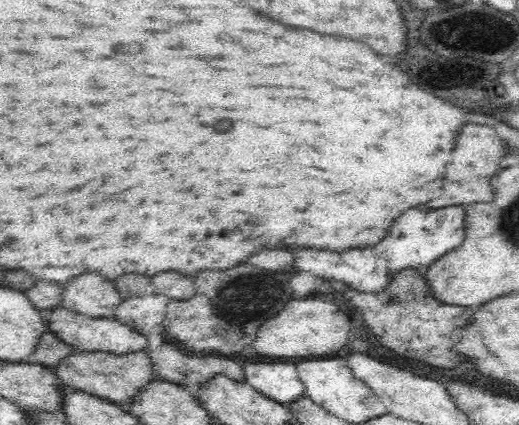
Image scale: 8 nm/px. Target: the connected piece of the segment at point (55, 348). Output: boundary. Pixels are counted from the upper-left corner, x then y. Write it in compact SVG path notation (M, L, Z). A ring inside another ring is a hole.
M45 330L39 335L37 347L27 361L43 365L45 368L55 368L58 362L66 357L65 355L72 352L73 349L69 343L49 330Z

